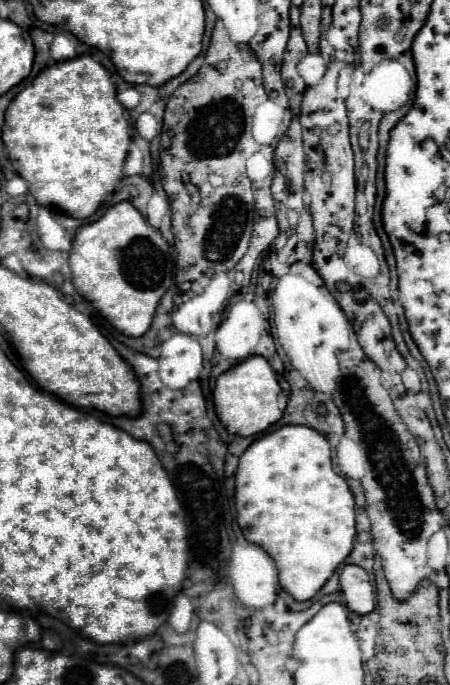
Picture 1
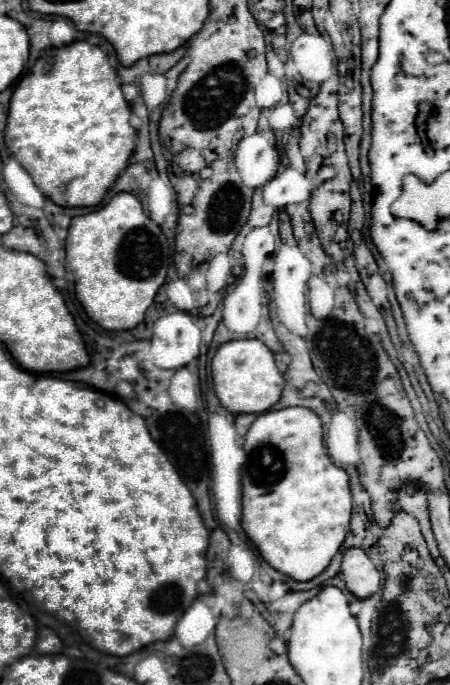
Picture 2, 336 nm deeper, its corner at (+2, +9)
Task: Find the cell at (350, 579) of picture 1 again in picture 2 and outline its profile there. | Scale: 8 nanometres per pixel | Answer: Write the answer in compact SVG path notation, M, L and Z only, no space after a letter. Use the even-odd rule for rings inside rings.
M348 548L344 552L340 576L356 598L370 598L378 592L382 583L382 576L374 562L360 548Z

